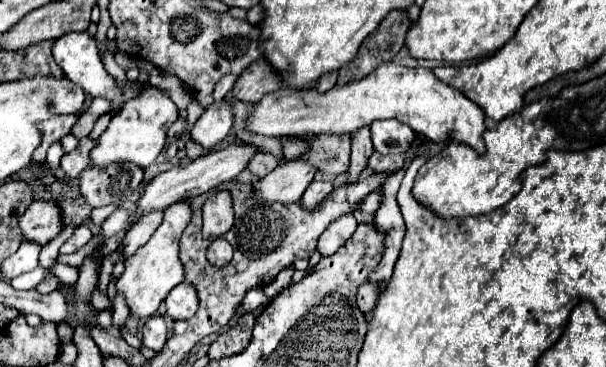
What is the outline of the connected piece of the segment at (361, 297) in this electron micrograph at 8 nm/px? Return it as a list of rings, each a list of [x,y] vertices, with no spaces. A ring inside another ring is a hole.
[[[364,283],[364,285],[358,287],[358,307],[360,307],[360,311],[364,311],[364,313],[374,311],[378,291],[380,291],[378,283]]]

